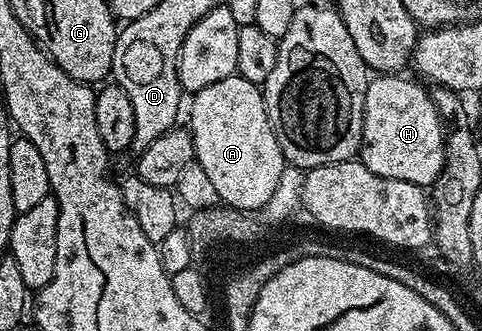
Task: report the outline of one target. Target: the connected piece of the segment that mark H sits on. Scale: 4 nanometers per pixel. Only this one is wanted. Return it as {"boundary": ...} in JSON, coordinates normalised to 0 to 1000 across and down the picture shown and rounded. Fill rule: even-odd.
{"boundary":[[[784,227],[770,242],[755,311],[755,360],[751,363],[751,447],[747,483],[780,529],[797,541],[838,541],[846,553],[863,553],[878,565],[898,562],[913,529],[925,477],[925,408],[921,372],[900,320],[898,290],[882,281],[842,227]]]}

